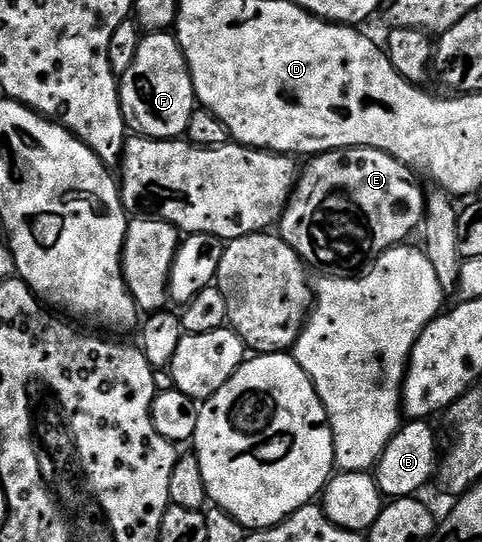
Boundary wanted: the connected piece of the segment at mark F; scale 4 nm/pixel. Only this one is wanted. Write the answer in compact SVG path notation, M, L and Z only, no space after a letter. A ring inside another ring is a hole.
M172 31L142 35L131 70L119 77L121 109L126 129L132 135L152 140L175 140L185 136L191 114L198 111L197 95L189 63Z

